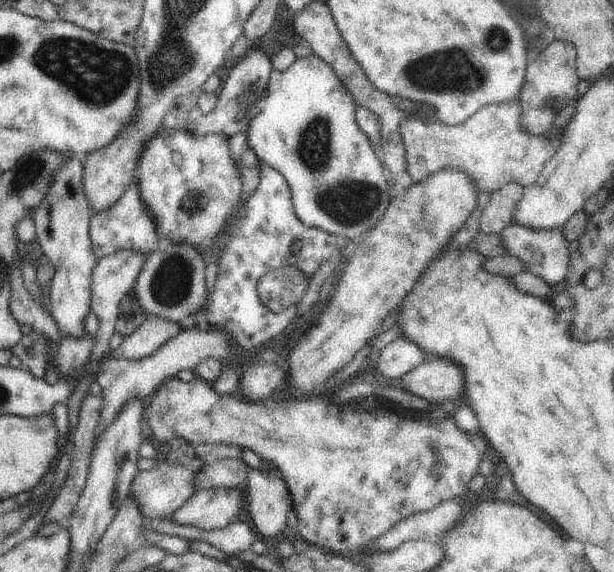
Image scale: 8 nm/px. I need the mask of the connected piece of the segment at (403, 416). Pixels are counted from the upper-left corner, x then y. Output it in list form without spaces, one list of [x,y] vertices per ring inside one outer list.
[[[194,377],[189,382],[183,382],[182,380],[174,378],[166,380],[147,401],[144,414],[145,417],[148,417],[148,426],[150,427],[150,431],[152,431],[153,440],[156,441],[156,443],[160,443],[160,445],[170,443],[177,437],[184,438],[194,446],[202,445],[202,443],[226,443],[250,448],[256,455],[259,455],[261,459],[271,461],[272,465],[280,471],[280,475],[282,475],[282,479],[286,481],[286,487],[288,487],[288,491],[290,491],[290,495],[292,495],[291,505],[293,510],[297,513],[297,529],[295,536],[306,540],[309,544],[316,544],[333,553],[342,554],[347,550],[354,551],[355,548],[362,544],[376,541],[393,525],[396,525],[399,521],[407,517],[428,511],[448,500],[459,500],[463,492],[465,493],[467,491],[466,487],[478,481],[480,457],[486,453],[486,447],[488,447],[488,443],[486,443],[480,435],[468,437],[466,433],[462,433],[462,431],[454,425],[454,421],[452,421],[450,417],[446,417],[446,421],[442,421],[440,427],[438,427],[438,425],[428,425],[428,423],[424,423],[424,421],[418,421],[410,411],[402,411],[402,409],[396,409],[396,407],[390,407],[390,405],[392,405],[392,402],[384,398],[368,398],[366,401],[359,403],[354,402],[350,403],[350,405],[347,403],[346,407],[342,407],[341,405],[333,404],[331,394],[326,395],[326,402],[321,401],[318,397],[312,399],[300,397],[298,400],[291,400],[290,402],[284,403],[283,406],[278,406],[277,404],[273,405],[269,400],[257,404],[246,402],[243,398],[241,401],[240,395],[222,396],[221,394],[217,394],[207,381],[204,381],[200,377]]]

